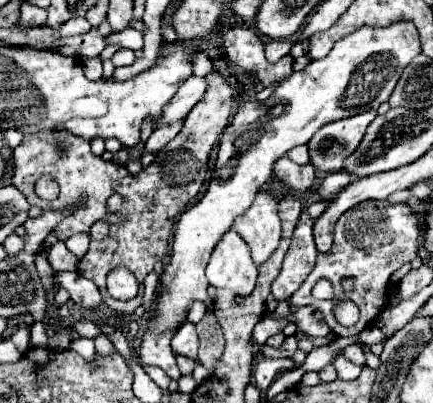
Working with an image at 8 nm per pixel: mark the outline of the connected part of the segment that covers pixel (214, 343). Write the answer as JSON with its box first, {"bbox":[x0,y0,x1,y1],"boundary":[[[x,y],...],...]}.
{"bbox":[195,313,225,373],"boundary":[[[207,313],[195,327],[197,327],[197,335],[199,335],[199,355],[197,355],[197,361],[209,373],[213,373],[217,363],[219,363],[219,359],[221,359],[223,345],[225,345],[221,327],[219,327],[219,323],[217,323],[213,313]]]}

